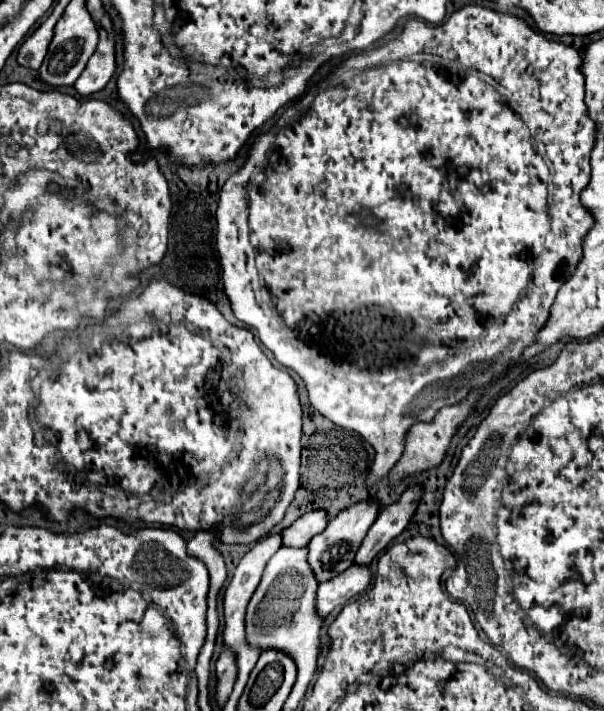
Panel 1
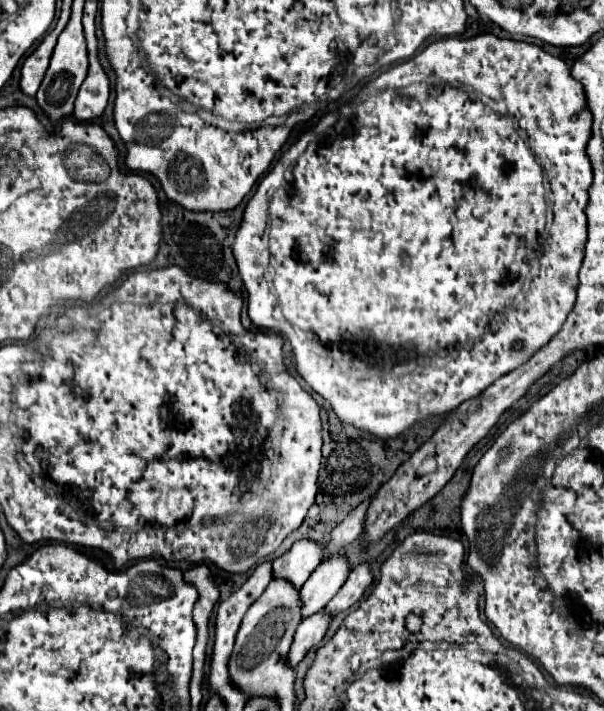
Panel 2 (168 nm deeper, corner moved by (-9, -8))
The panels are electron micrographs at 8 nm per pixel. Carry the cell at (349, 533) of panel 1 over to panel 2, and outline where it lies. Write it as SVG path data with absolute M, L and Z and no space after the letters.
M328 557L316 567L300 591L302 619L326 607L326 603L338 593L338 587L342 587L342 583L348 579L348 567L346 557Z

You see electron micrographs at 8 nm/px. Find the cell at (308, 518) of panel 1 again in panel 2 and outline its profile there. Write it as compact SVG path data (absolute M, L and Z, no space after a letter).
M298 541L298 543L294 543L294 547L286 555L272 561L272 579L284 579L284 581L292 583L294 589L302 589L302 585L308 581L310 573L318 567L318 563L320 563L318 555L320 553L322 553L322 545L316 543L316 541Z

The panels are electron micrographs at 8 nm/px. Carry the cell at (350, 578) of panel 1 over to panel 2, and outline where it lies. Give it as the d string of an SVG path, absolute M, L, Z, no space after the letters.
M322 611L318 615L312 615L310 619L302 621L300 627L296 629L296 635L294 635L294 641L292 641L292 647L286 655L286 663L290 667L296 667L304 655L322 641L326 629L328 629L330 621L326 619L326 615L322 615Z

